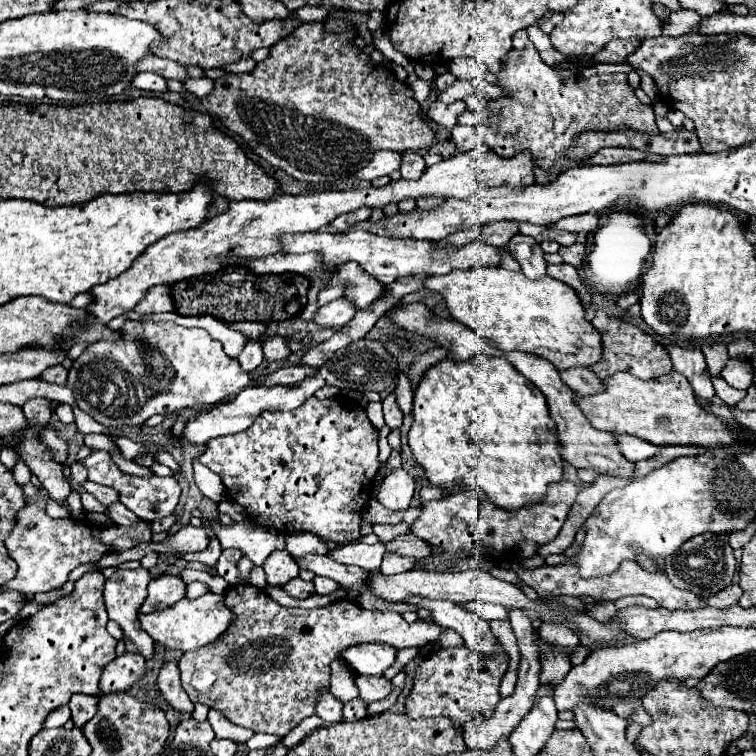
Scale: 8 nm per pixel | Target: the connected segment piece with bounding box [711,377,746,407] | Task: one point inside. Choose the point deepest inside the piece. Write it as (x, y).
(731, 396)

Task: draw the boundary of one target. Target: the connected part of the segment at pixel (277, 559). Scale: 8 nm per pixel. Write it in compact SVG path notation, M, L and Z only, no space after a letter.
M273 551L263 563L263 571L267 575L267 585L271 587L283 587L299 575L299 567L287 551Z

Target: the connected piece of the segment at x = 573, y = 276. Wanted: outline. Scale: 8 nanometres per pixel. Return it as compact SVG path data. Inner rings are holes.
M561 263L561 265L549 265L549 267L547 267L547 275L549 275L549 277L553 277L553 279L557 279L557 281L567 283L569 287L573 287L573 289L579 293L581 303L583 303L585 307L589 307L589 305L591 305L593 295L591 295L591 291L581 283L581 279L579 279L579 275L577 275L577 269L575 269L575 267L565 265L565 263Z

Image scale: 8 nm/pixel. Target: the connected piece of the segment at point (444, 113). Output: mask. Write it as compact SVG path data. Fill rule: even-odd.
M433 101L431 107L427 109L427 117L431 121L435 121L437 125L451 129L457 123L459 113L465 109L465 101L455 101L455 103L441 103L441 101Z

